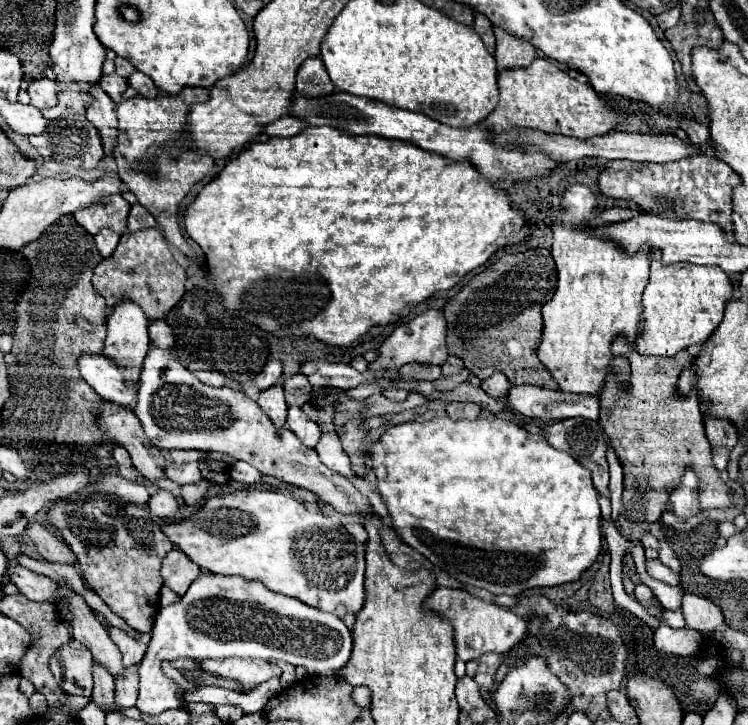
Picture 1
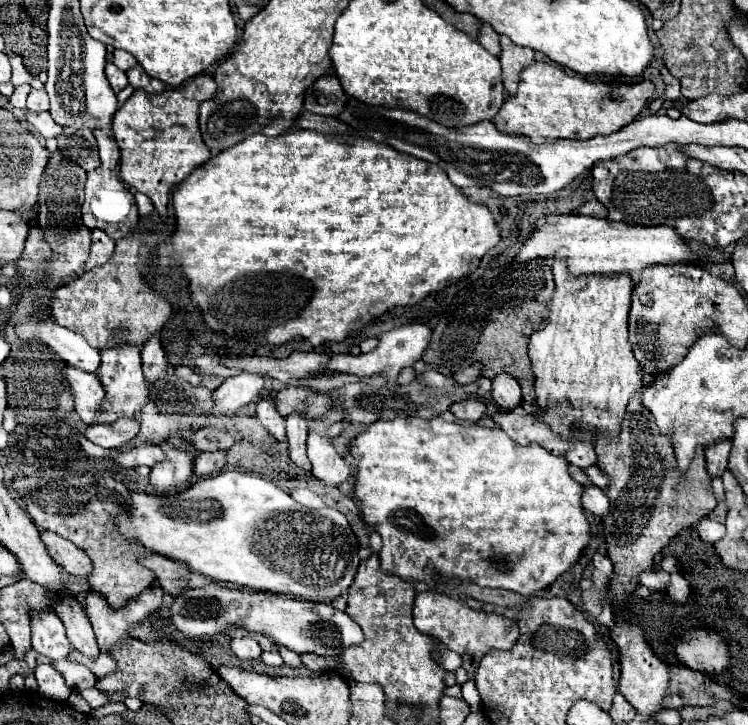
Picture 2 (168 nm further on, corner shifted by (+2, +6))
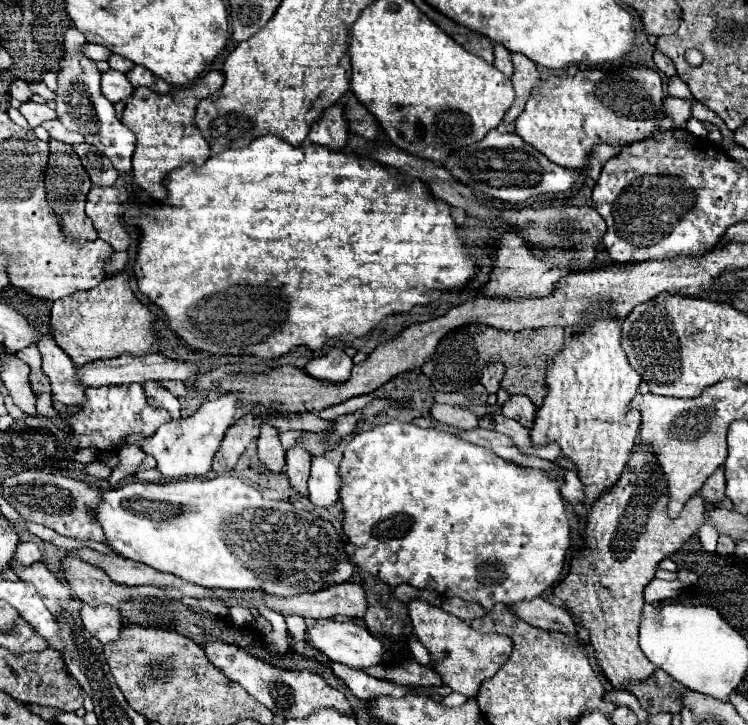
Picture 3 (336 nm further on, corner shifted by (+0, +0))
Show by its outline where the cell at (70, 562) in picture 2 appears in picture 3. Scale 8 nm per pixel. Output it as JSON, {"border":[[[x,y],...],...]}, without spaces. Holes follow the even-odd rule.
{"border":[[[68,554],[68,558],[62,562],[62,572],[66,576],[68,586],[72,588],[72,594],[86,602],[88,606],[112,606],[118,608],[120,602],[140,596],[166,596],[164,590],[156,586],[122,586],[114,584],[100,568],[90,566],[82,562],[80,558]]]}

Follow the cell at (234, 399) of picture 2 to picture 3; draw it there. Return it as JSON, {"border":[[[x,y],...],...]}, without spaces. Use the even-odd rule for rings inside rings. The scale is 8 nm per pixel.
{"border":[[[224,394],[214,400],[208,400],[188,418],[172,420],[156,430],[152,438],[144,438],[140,444],[142,450],[156,458],[158,470],[164,474],[166,480],[178,480],[182,476],[204,476],[212,468],[212,458],[220,448],[220,442],[226,430],[232,426],[234,416],[238,410],[238,396]]]}

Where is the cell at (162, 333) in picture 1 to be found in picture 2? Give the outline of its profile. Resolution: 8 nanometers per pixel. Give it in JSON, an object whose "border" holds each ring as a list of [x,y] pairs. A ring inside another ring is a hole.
{"border":[[[152,336],[142,346],[142,368],[144,368],[146,382],[154,382],[168,368],[168,360],[158,336]]]}

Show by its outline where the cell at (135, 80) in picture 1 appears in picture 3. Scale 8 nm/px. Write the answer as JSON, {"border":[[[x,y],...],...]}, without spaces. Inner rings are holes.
{"border":[[[132,66],[132,70],[126,72],[126,78],[130,80],[130,84],[132,84],[134,88],[146,86],[146,88],[150,88],[150,90],[154,90],[154,92],[160,92],[160,94],[166,94],[166,92],[170,90],[170,84],[168,84],[168,82],[156,78],[156,76],[154,76],[148,68],[144,68],[144,66]]]}

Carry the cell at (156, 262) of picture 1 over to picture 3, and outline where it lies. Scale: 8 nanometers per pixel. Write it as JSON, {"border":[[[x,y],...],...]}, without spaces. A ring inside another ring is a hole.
{"border":[[[120,272],[112,278],[104,278],[90,290],[56,300],[52,304],[50,334],[54,336],[56,344],[72,358],[72,362],[76,362],[76,366],[84,366],[88,362],[120,354],[142,356],[148,352],[158,352],[152,322],[154,314],[138,302],[130,290],[128,276]]]}

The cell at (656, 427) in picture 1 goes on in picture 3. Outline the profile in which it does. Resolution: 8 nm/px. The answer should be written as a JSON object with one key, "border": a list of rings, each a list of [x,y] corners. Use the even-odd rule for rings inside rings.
{"border":[[[636,444],[636,450],[632,452],[630,462],[626,464],[618,484],[604,496],[600,496],[600,500],[592,506],[588,514],[588,524],[584,530],[586,548],[574,554],[568,576],[554,588],[554,596],[558,596],[564,602],[564,608],[570,610],[572,618],[584,630],[588,630],[590,644],[594,646],[596,652],[596,664],[602,670],[602,674],[610,680],[610,684],[618,690],[626,682],[646,680],[656,670],[656,666],[644,656],[644,652],[638,646],[638,624],[644,606],[642,590],[654,578],[658,562],[676,552],[706,520],[706,502],[700,500],[700,496],[688,500],[682,514],[676,520],[670,520],[666,516],[666,506],[668,506],[668,490],[666,482],[662,480],[662,470],[656,464],[652,450],[648,446]]]}

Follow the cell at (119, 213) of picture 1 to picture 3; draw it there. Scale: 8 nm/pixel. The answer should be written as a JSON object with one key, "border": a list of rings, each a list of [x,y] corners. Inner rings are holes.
{"border":[[[92,186],[86,200],[86,214],[94,222],[98,236],[114,250],[128,250],[130,236],[126,232],[124,218],[120,218],[120,210],[122,204],[118,202],[116,188]]]}

